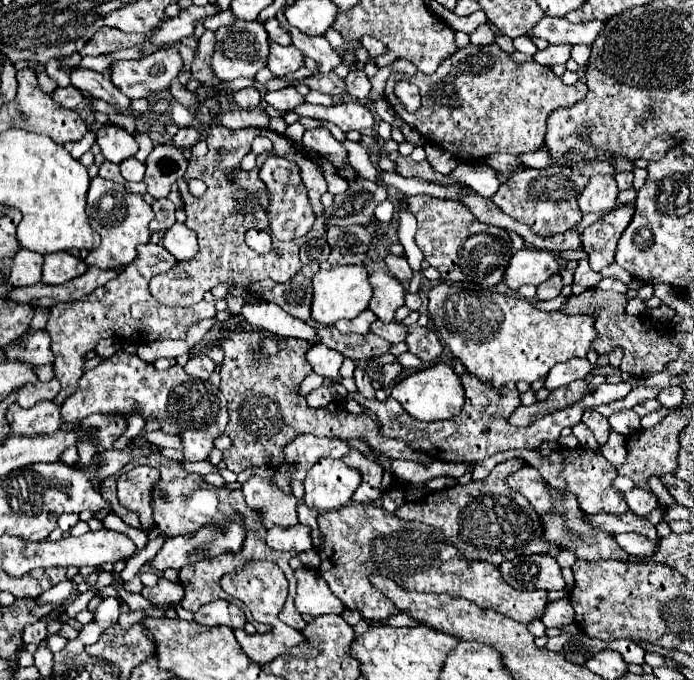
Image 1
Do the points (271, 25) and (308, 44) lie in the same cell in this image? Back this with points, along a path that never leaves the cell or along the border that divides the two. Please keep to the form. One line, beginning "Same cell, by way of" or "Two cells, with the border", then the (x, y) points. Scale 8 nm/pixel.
Two cells, with the border (276, 18), (280, 22), (280, 25), (284, 28), (284, 31), (287, 31), (288, 35), (290, 35), (291, 44)

